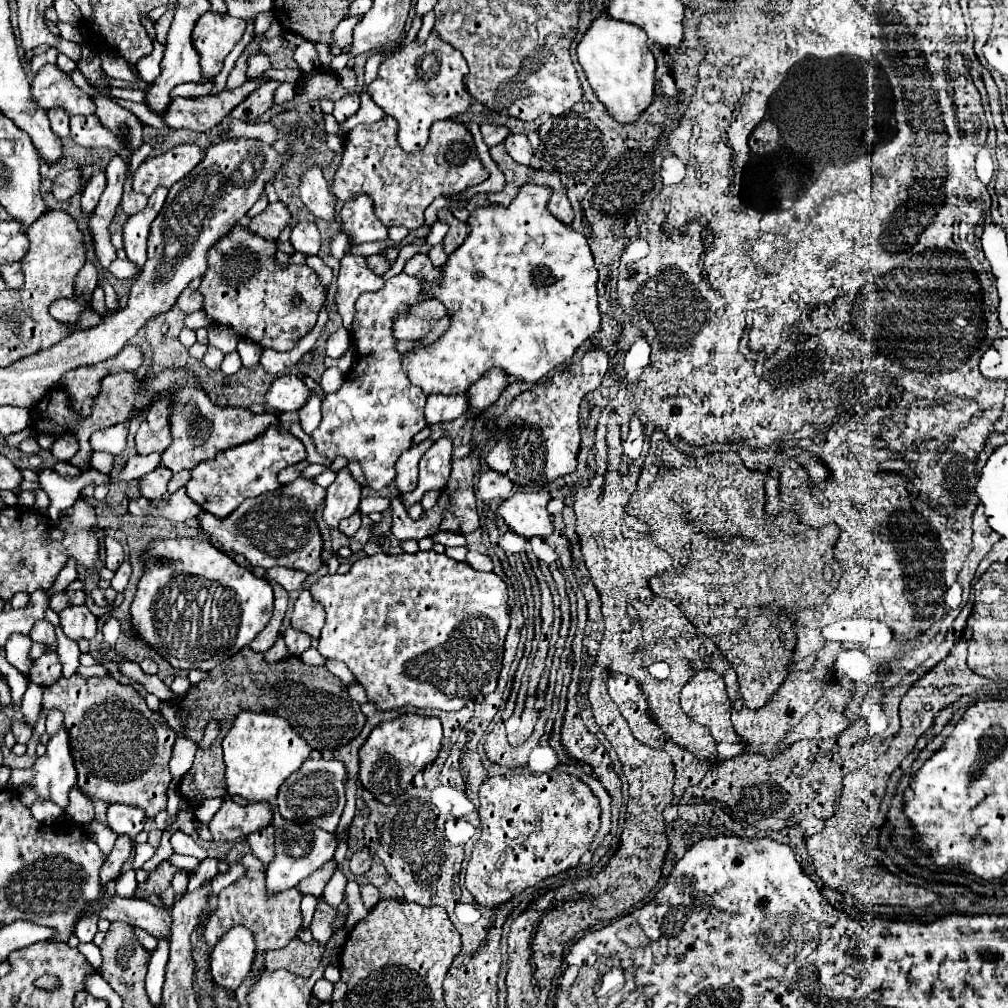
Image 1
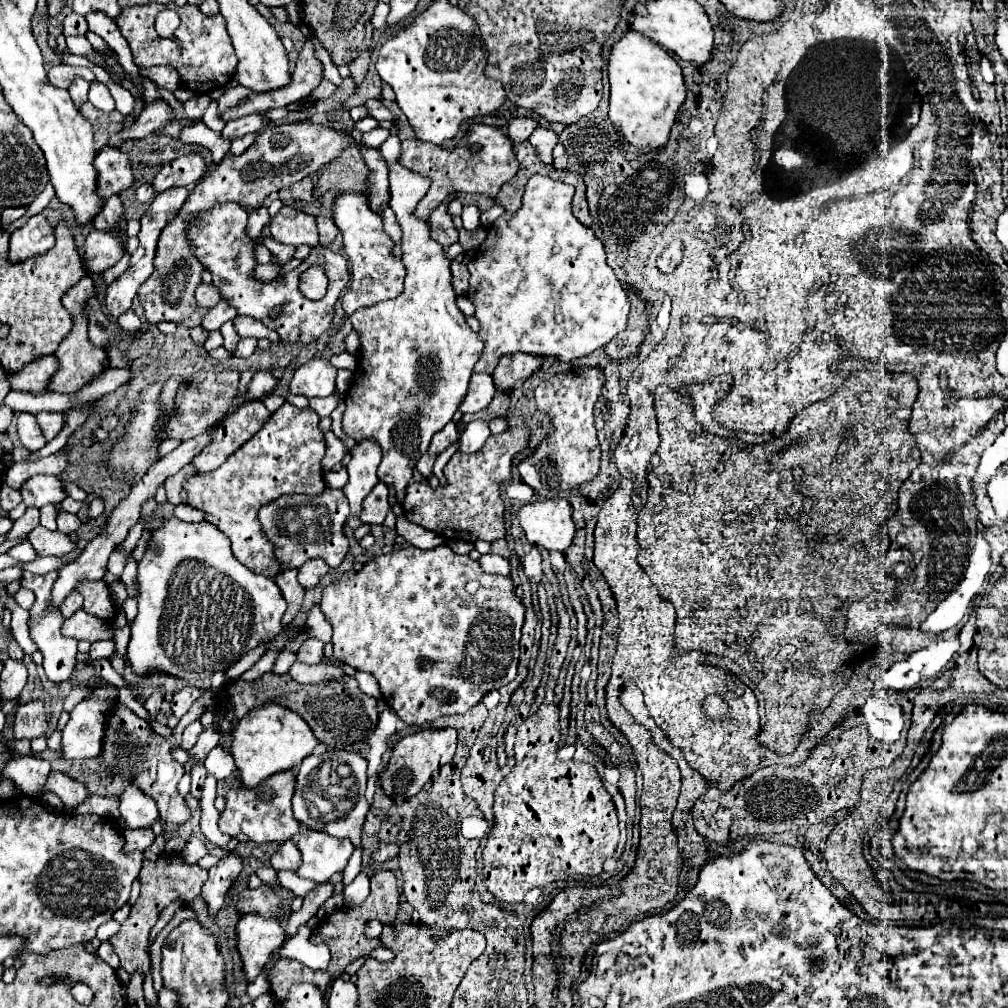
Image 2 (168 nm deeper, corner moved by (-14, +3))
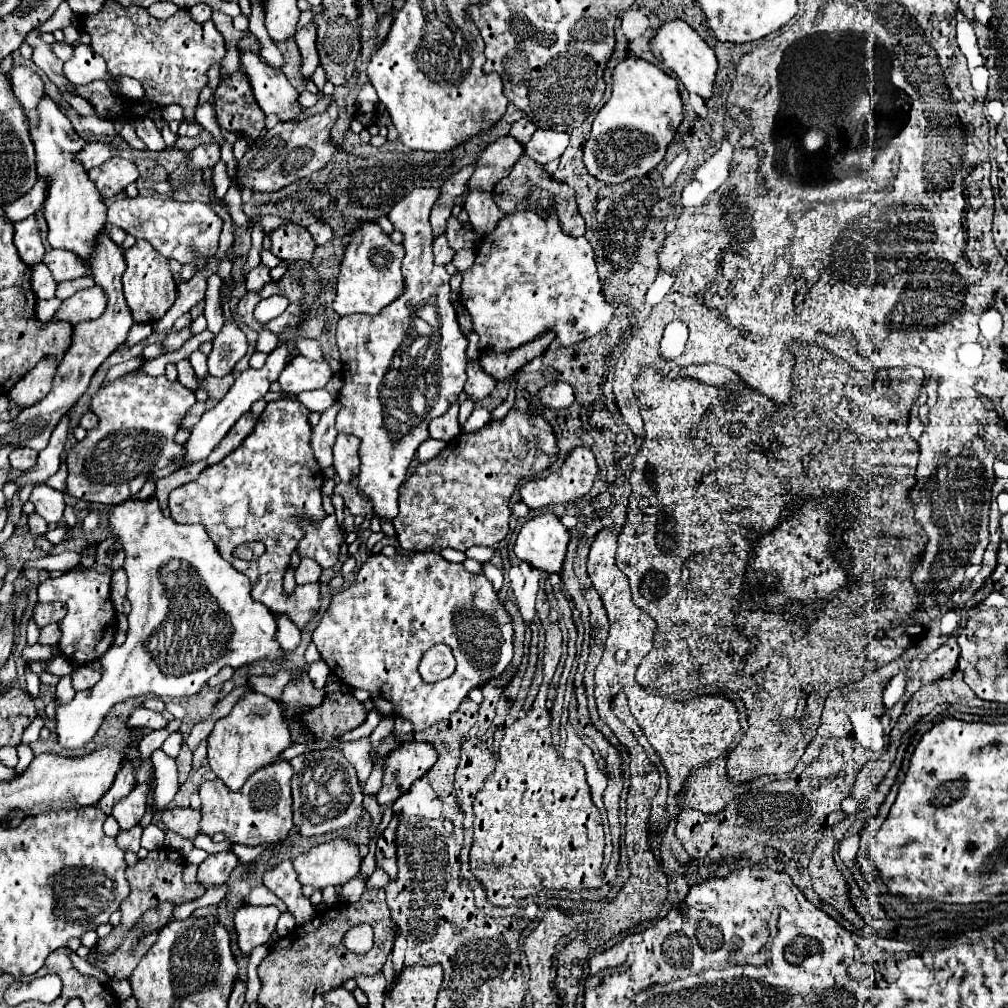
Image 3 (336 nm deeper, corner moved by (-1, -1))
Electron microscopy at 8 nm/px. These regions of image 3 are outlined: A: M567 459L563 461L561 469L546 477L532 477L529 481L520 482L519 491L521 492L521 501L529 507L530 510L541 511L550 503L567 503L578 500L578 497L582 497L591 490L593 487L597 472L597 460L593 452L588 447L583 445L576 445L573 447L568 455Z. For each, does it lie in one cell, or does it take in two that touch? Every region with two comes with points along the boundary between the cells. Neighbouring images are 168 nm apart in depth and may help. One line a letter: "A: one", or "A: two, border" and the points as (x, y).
A: one

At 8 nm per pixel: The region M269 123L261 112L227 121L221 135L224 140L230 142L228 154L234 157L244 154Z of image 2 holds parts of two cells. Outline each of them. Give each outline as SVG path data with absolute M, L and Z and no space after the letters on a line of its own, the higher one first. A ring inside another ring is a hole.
M261 112L252 113L247 116L227 121L226 127L221 130L221 135L224 140L231 142L239 137L244 137L244 135L255 133L256 131L261 132L269 125L269 123L270 122Z
M256 131L255 133L250 133L244 135L244 137L234 139L234 141L230 142L230 150L228 151L228 154L234 157L244 154L245 150L248 150L248 148L256 142L259 135L260 132Z

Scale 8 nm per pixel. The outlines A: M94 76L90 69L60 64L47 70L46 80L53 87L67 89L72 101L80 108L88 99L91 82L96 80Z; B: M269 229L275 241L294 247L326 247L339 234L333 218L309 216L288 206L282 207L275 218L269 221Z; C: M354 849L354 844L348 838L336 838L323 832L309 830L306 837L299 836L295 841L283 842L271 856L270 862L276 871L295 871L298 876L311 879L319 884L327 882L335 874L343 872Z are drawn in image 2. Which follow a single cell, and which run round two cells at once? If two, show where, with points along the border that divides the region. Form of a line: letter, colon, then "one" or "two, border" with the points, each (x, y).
A: two, border (90, 82), (77, 74), (67, 89)
B: two, border (315, 217), (317, 231), (319, 245)
C: two, border (295, 840), (301, 858), (299, 867), (295, 871)

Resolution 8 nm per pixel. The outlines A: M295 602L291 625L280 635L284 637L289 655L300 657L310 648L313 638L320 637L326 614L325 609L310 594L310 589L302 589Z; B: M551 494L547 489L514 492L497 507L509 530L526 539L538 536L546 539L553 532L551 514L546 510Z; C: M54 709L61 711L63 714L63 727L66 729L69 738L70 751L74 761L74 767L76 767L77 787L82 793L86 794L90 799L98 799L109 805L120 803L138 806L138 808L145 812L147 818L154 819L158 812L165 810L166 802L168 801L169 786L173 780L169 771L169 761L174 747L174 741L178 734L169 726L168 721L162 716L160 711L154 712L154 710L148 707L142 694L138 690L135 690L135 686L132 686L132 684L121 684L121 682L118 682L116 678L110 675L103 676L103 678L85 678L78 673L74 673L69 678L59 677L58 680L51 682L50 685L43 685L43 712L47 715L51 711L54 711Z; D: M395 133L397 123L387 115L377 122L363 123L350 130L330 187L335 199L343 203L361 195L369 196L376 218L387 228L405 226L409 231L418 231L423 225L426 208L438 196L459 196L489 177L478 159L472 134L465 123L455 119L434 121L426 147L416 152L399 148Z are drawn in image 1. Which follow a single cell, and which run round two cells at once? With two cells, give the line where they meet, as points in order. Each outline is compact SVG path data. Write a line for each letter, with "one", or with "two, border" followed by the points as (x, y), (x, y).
A: two, border (291, 625), (305, 631), (312, 639)
B: one
C: one
D: one

